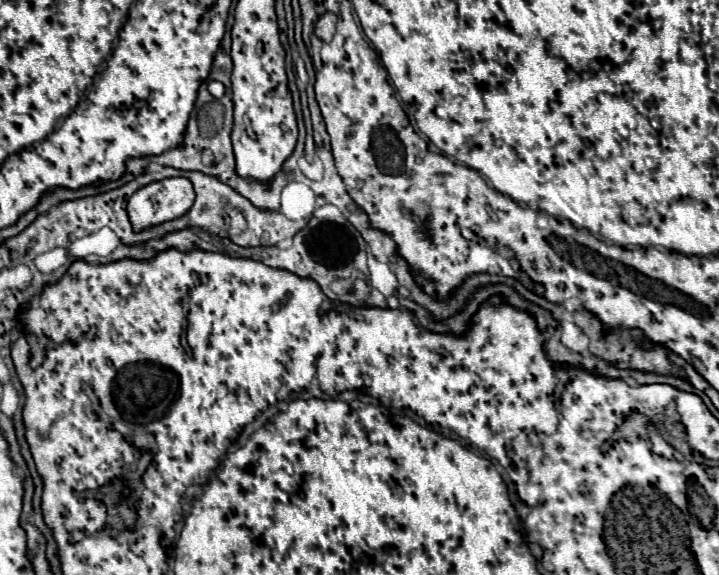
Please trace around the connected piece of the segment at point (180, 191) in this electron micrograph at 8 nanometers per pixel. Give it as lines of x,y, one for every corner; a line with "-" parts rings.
166,178
152,182
128,200
128,218
132,220
132,230
142,232
158,226
166,220
184,216
194,204
194,188
186,178

